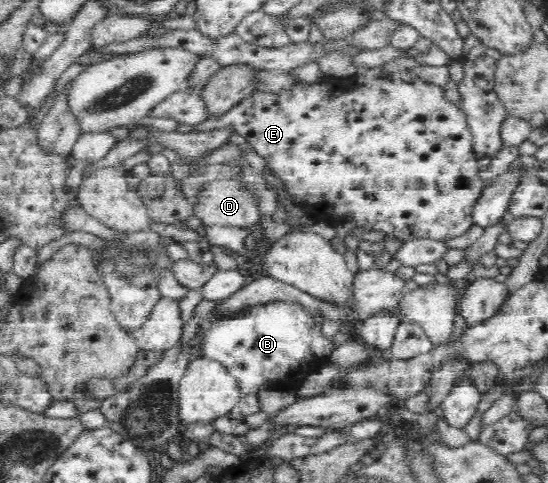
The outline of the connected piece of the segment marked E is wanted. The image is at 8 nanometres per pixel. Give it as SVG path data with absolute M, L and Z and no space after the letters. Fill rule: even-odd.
M377 66L368 69L364 76L353 76L353 79L355 79L355 85L353 85L351 79L343 79L343 85L345 85L343 89L333 87L333 83L320 81L311 85L303 82L292 93L285 92L281 95L251 93L236 109L233 109L229 114L225 114L220 121L202 121L189 132L198 134L210 132L217 128L236 127L238 134L245 137L257 152L257 155L266 159L267 166L285 183L285 190L301 202L302 208L312 213L317 219L330 222L334 226L346 222L347 219L353 219L357 223L357 227L362 230L385 231L387 237L395 237L402 242L431 239L446 243L454 237L463 235L471 227L473 207L484 189L479 178L479 164L473 157L472 135L466 115L462 113L461 109L446 100L443 95L444 87L435 87L427 83L421 83L421 80L414 80L413 77L409 77L405 68L384 69ZM386 72L392 74L392 80L383 79L382 76Z

